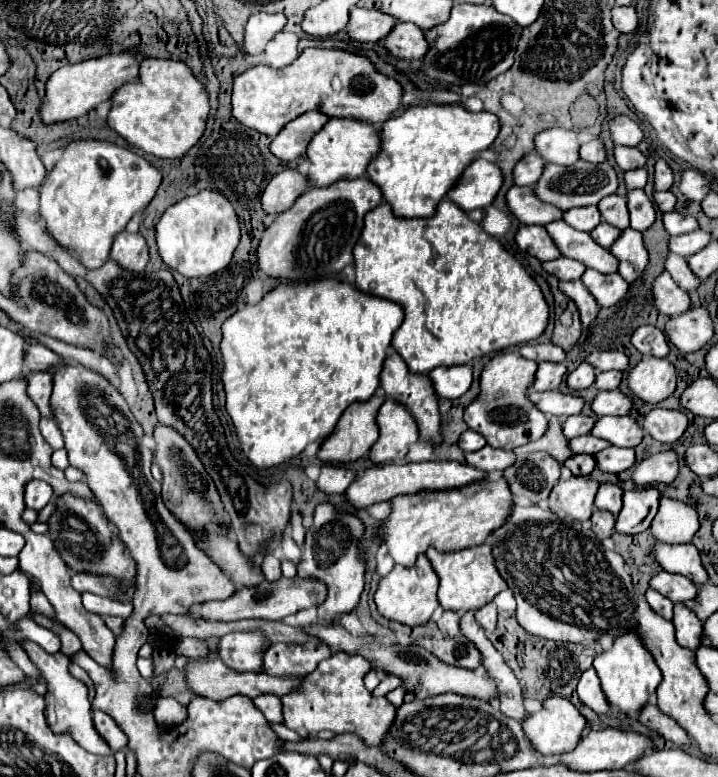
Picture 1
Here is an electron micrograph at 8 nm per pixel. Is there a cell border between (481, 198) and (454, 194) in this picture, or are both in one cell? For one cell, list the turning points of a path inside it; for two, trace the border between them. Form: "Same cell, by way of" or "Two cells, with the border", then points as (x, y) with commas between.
Same cell, by way of (468, 197)

